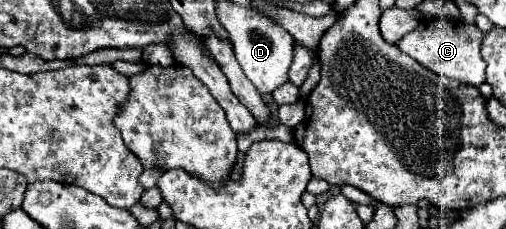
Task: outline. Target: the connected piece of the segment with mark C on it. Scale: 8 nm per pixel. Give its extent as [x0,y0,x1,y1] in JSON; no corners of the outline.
[396,19,486,87]

